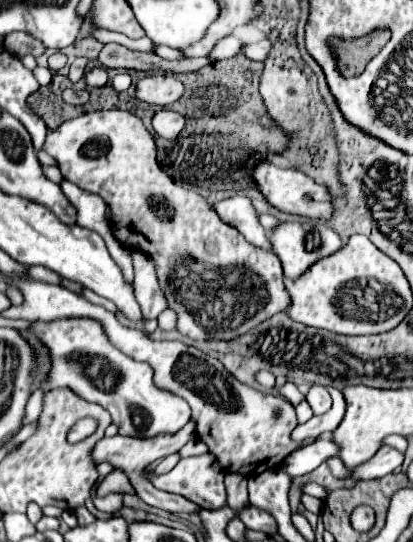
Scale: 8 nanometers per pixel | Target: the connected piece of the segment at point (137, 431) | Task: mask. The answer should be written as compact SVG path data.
M61 319L61 321L37 321L33 323L31 331L49 347L51 357L53 357L53 369L51 369L51 377L47 383L43 383L41 387L45 391L55 389L55 387L71 387L75 393L79 393L81 397L99 403L101 407L105 407L111 413L113 423L119 427L121 435L129 435L129 437L139 437L139 439L153 439L161 433L177 433L187 421L191 421L191 407L189 403L179 397L173 395L165 389L159 389L153 381L153 367L149 363L139 363L127 355L123 355L119 349L115 349L105 331L101 329L101 325L93 319Z

